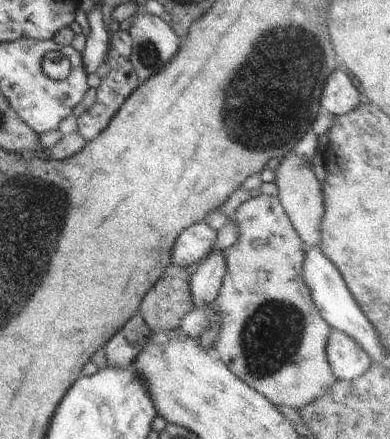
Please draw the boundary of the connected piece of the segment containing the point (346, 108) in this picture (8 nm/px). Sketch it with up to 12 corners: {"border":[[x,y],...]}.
{"border":[[336,68],[323,84],[320,107],[345,115],[361,98],[349,74]]}

